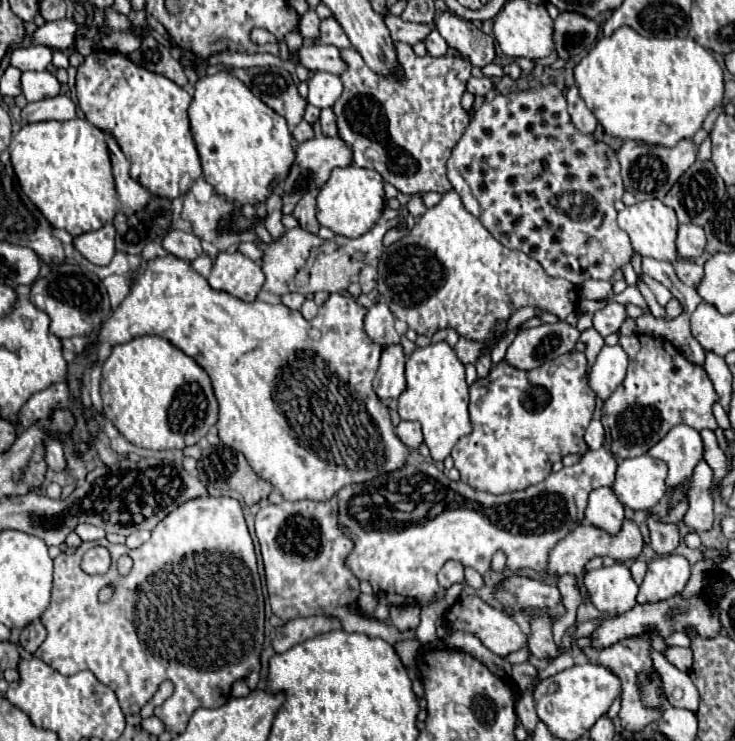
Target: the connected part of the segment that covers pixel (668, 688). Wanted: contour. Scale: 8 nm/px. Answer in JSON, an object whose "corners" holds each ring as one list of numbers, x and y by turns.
{"corners":[[667,661,661,663,659,673,663,677,663,685,665,685,665,693,669,697,669,703,673,707,689,709,695,713,697,705,699,705,699,693,697,693,697,687,693,685,693,681,689,679,689,675,681,673,679,669,675,669]]}

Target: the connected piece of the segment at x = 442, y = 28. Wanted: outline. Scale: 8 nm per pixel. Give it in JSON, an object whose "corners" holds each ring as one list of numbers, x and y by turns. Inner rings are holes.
{"corners":[[441,11,435,17,435,27,441,33,441,37,445,37,449,47,457,49,475,67,485,67,493,63,495,57,493,37,485,35,471,21,465,21,451,11]]}

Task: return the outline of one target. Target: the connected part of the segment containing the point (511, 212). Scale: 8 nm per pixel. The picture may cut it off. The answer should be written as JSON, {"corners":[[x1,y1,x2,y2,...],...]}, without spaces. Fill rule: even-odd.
{"corners":[[553,83,541,85,541,87,527,87,527,89,513,91,513,93,497,93,493,99,487,99,477,109,473,109,471,123,465,129,459,143,453,147,453,153,451,153,449,161,447,161,447,177,449,177,451,185,453,185,453,189,459,193,459,197,461,197,463,205,467,207,467,211,471,211,499,243,503,243,507,249,517,249,517,251,527,253,551,277,561,277,561,279,567,279,571,283,575,283,575,285,581,285,585,279,605,279,607,281,613,275,613,271,623,267,623,263,627,263,631,259,631,255,633,255,629,235,625,231,621,231,617,227,617,221,615,221,615,217,617,217,615,201,621,199,623,193,625,193,615,151,611,147,607,147,603,141,597,141,593,135,585,135,585,133,577,131,577,127,573,125,573,121,571,121,571,117,567,113,565,95]]}

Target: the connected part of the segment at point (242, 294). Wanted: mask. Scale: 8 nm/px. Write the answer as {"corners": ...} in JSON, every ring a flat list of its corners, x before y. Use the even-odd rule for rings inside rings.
{"corners":[[225,251,217,255,207,281,217,291,225,291,241,301,255,301,265,283,265,275,263,269,243,253]]}

